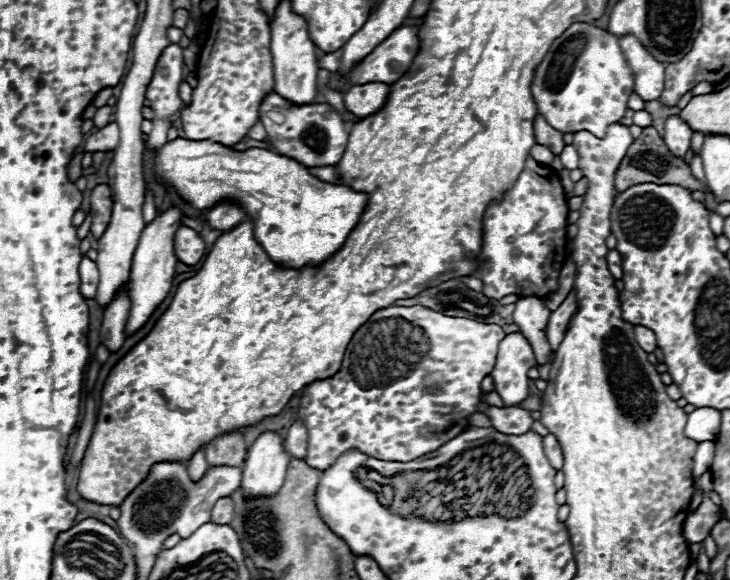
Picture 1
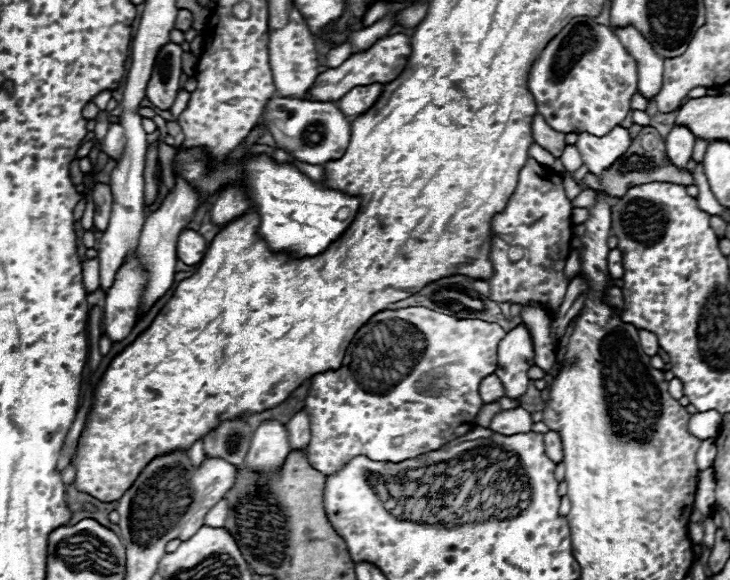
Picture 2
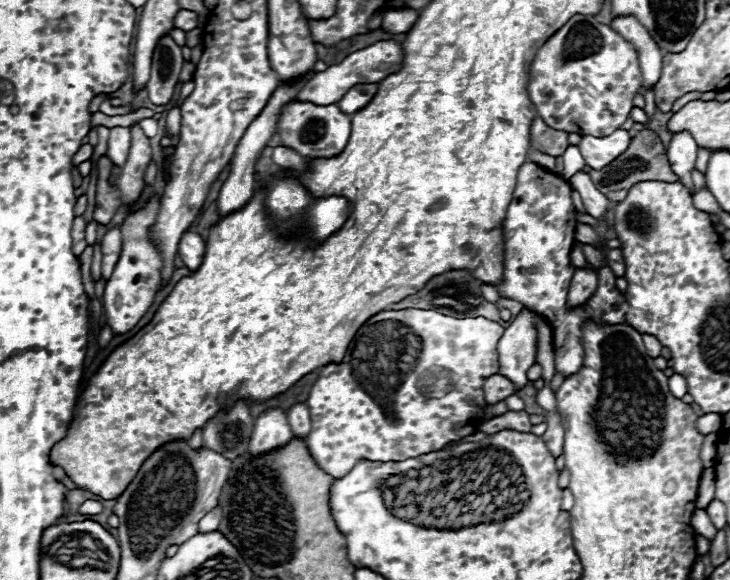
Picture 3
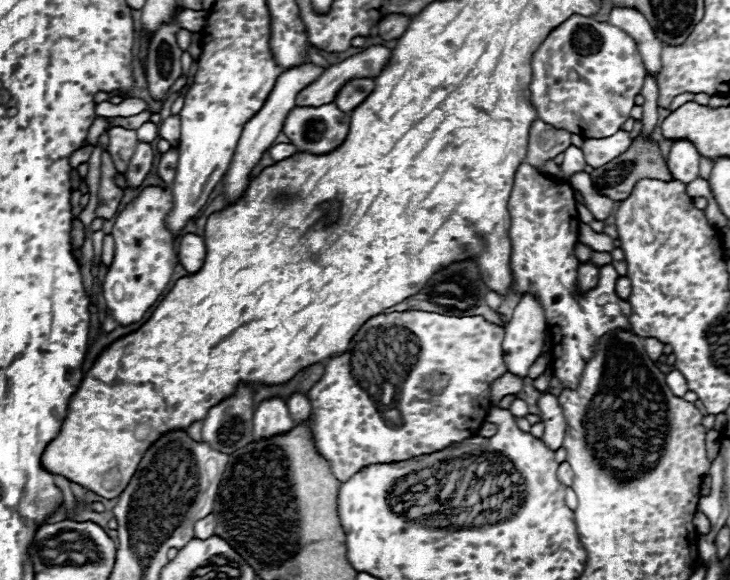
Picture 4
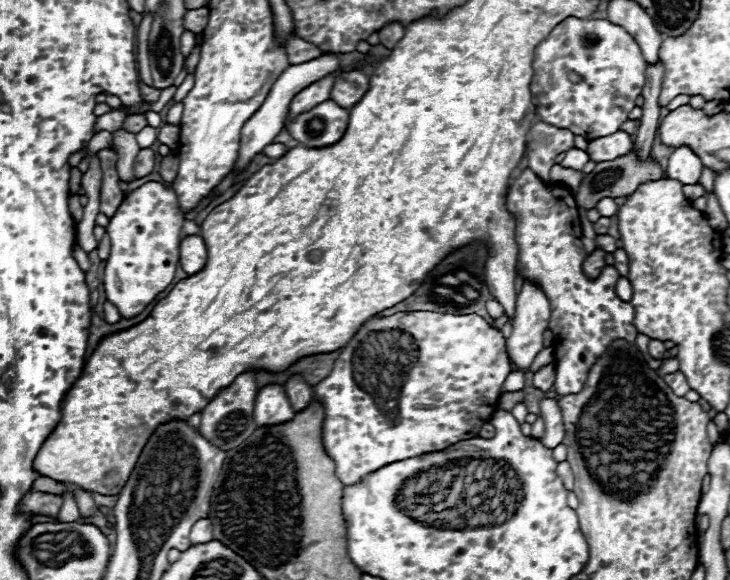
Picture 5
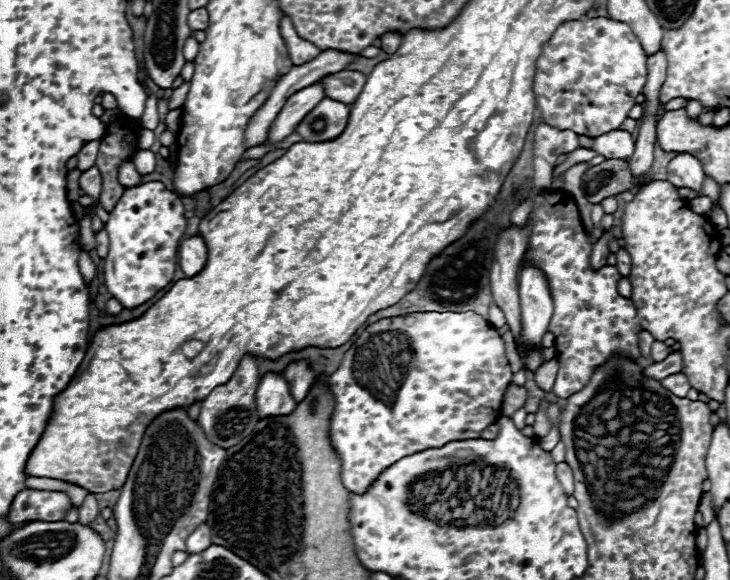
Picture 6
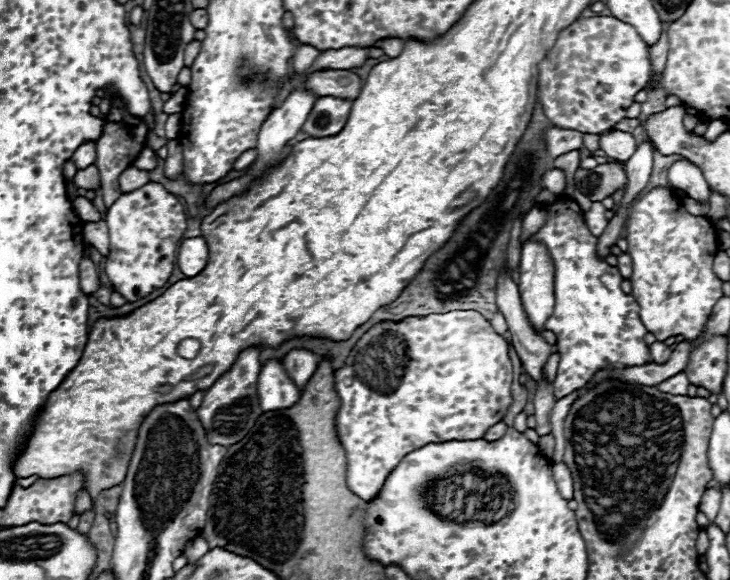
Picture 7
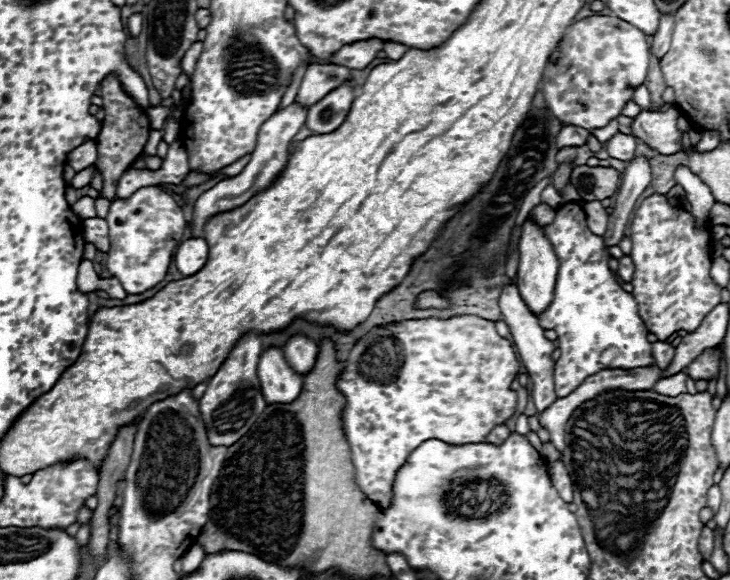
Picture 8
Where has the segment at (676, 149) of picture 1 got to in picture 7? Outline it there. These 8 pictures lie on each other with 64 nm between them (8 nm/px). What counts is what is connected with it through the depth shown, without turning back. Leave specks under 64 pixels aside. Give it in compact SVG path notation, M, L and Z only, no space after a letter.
M688 160L674 162L668 172L668 180L674 188L684 190L692 200L696 200L700 204L710 200L710 188L708 188L702 172Z

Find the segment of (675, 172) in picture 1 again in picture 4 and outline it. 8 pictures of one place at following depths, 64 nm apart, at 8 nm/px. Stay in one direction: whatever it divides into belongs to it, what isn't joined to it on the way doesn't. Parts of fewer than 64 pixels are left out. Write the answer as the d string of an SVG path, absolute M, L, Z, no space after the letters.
M634 138L630 148L620 154L618 158L614 158L612 162L608 162L606 166L600 166L600 168L594 168L594 172L590 174L590 180L592 180L592 186L598 194L602 196L608 196L612 200L624 200L630 196L632 188L636 186L636 182L644 180L644 178L656 178L656 180L670 180L670 170L658 150L658 146L652 142L652 140L642 140L642 138Z

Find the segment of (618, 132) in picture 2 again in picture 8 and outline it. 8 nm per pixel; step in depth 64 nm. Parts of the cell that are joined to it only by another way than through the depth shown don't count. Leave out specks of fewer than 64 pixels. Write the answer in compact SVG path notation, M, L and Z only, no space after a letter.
M616 134L606 146L606 152L612 156L612 158L618 158L618 160L632 160L634 158L634 150L636 150L636 138L630 136L630 134Z

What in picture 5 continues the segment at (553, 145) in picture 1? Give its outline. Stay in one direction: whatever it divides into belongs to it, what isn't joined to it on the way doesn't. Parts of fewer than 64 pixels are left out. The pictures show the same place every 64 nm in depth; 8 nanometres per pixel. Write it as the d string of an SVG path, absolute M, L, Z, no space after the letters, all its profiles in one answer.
M536 122L528 132L528 164L542 182L550 184L550 168L560 152L574 148L574 134L570 130L554 128L546 122Z

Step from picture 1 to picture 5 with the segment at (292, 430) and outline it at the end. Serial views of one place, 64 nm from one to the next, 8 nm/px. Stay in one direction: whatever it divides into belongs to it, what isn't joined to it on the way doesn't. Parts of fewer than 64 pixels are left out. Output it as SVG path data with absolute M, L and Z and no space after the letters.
M294 374L286 382L286 394L290 398L294 412L300 412L308 406L310 398L312 398L312 386L300 374Z

